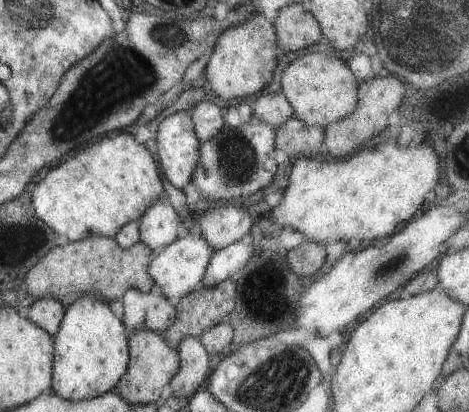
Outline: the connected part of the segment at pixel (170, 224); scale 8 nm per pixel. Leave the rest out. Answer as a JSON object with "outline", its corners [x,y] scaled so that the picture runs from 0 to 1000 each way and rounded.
{"outline":[[[358,481],[313,500],[290,539],[296,549],[296,585],[316,600],[322,626],[373,585],[375,549],[386,532],[388,524]]]}

